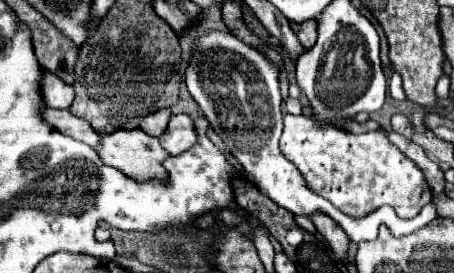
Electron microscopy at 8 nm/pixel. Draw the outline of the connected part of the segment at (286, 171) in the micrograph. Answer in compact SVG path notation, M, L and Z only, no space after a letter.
M212 31L196 41L194 55L186 69L186 87L192 99L202 109L210 127L220 135L226 151L242 165L246 173L254 177L254 183L262 193L266 193L274 203L278 203L280 207L288 209L294 215L304 217L310 217L314 213L328 215L334 223L338 223L346 231L346 235L354 243L374 241L378 237L380 225L388 225L394 237L402 237L414 233L416 229L426 227L438 217L436 203L430 201L414 219L398 219L394 209L390 207L376 209L374 213L362 219L352 219L346 217L342 211L338 211L324 197L310 193L298 169L294 169L294 165L288 163L278 149L278 139L282 135L282 111L280 111L282 97L278 89L278 75L280 75L278 65L272 63L268 57L264 57L260 51L256 51L254 47L250 47L248 43L240 41L230 33L218 33L218 31Z

